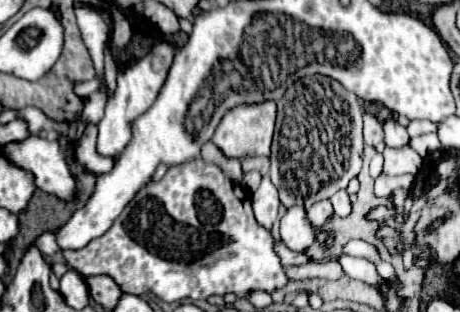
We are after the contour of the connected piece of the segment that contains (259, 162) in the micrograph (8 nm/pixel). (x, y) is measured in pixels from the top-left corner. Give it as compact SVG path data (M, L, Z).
M253 155L253 157L243 157L241 161L243 161L243 173L247 173L247 171L251 171L251 169L259 169L263 175L267 173L267 165L269 165L269 161L267 161L265 157L257 157L257 155Z

